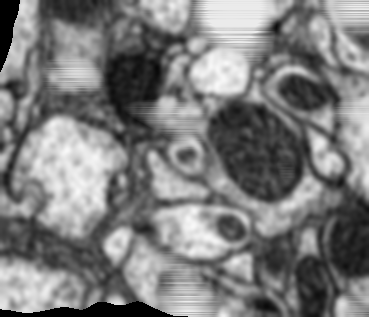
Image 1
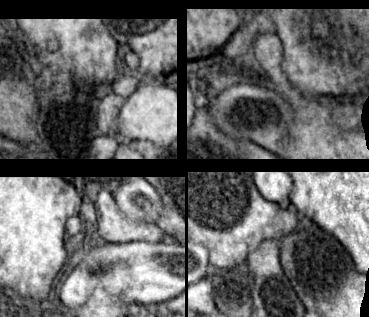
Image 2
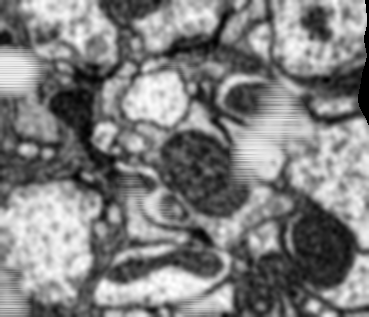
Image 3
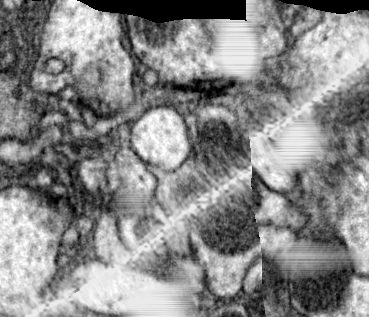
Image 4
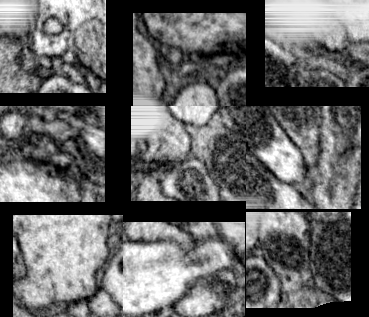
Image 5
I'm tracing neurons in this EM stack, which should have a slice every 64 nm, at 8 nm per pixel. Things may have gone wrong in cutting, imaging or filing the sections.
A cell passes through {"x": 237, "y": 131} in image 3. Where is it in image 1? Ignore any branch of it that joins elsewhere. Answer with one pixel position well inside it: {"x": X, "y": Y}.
{"x": 327, "y": 163}

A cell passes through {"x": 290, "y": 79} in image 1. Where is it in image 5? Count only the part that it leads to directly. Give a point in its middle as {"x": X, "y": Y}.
{"x": 298, "y": 110}

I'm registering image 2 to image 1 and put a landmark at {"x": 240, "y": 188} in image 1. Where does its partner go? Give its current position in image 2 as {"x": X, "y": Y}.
{"x": 193, "y": 221}

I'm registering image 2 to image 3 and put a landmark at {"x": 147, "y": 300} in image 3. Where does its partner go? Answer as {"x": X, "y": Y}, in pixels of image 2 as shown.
{"x": 116, "y": 299}

